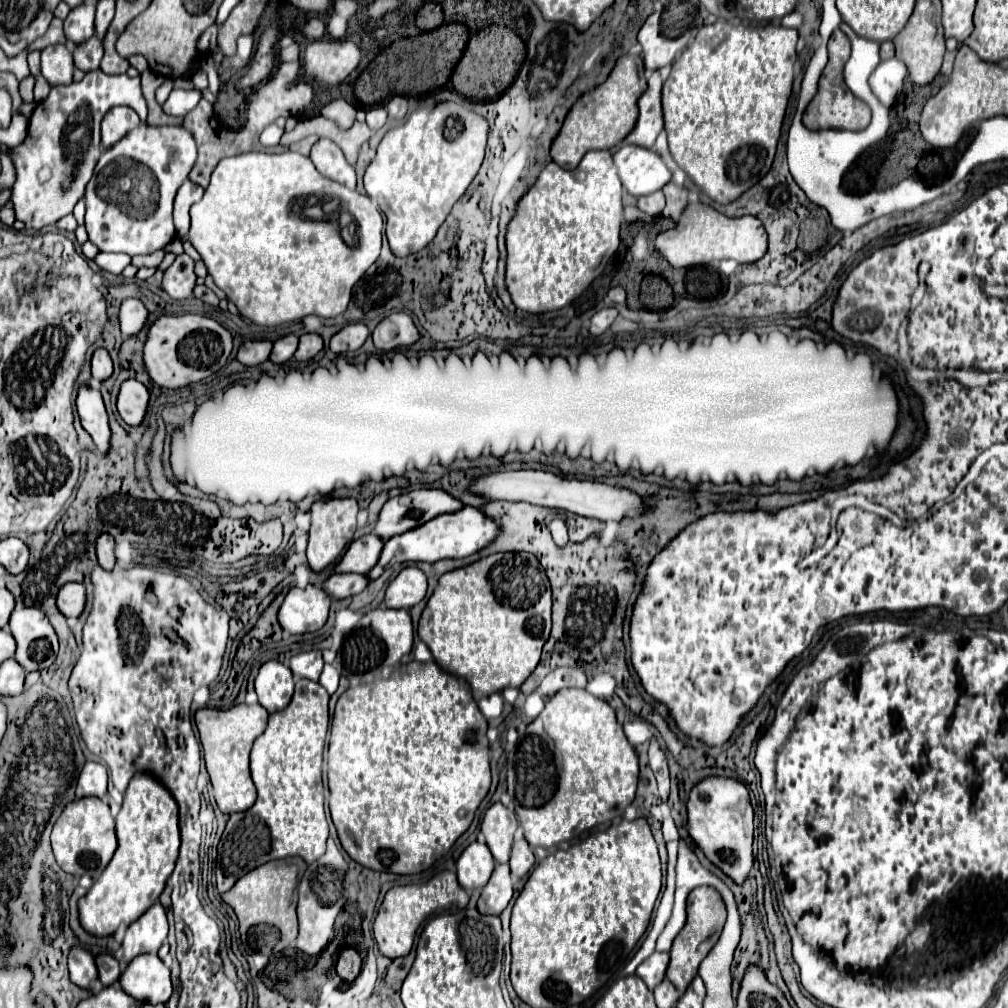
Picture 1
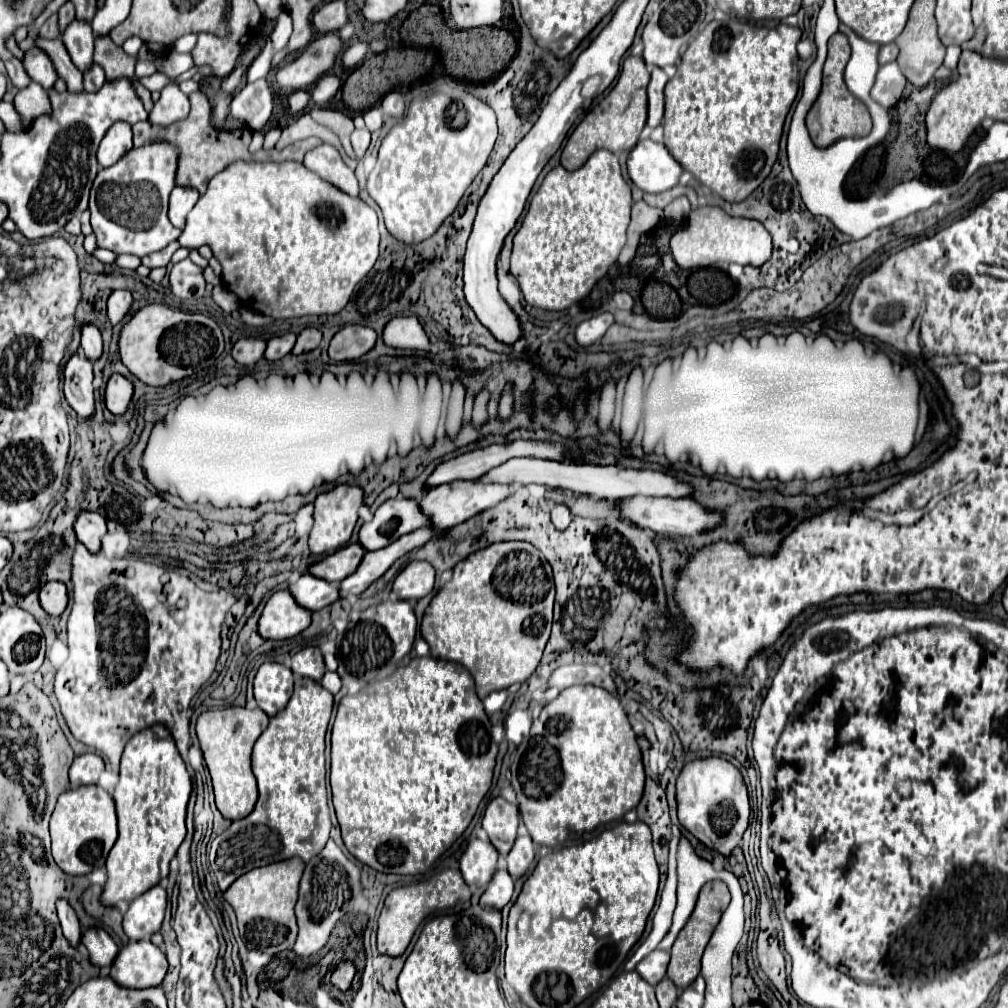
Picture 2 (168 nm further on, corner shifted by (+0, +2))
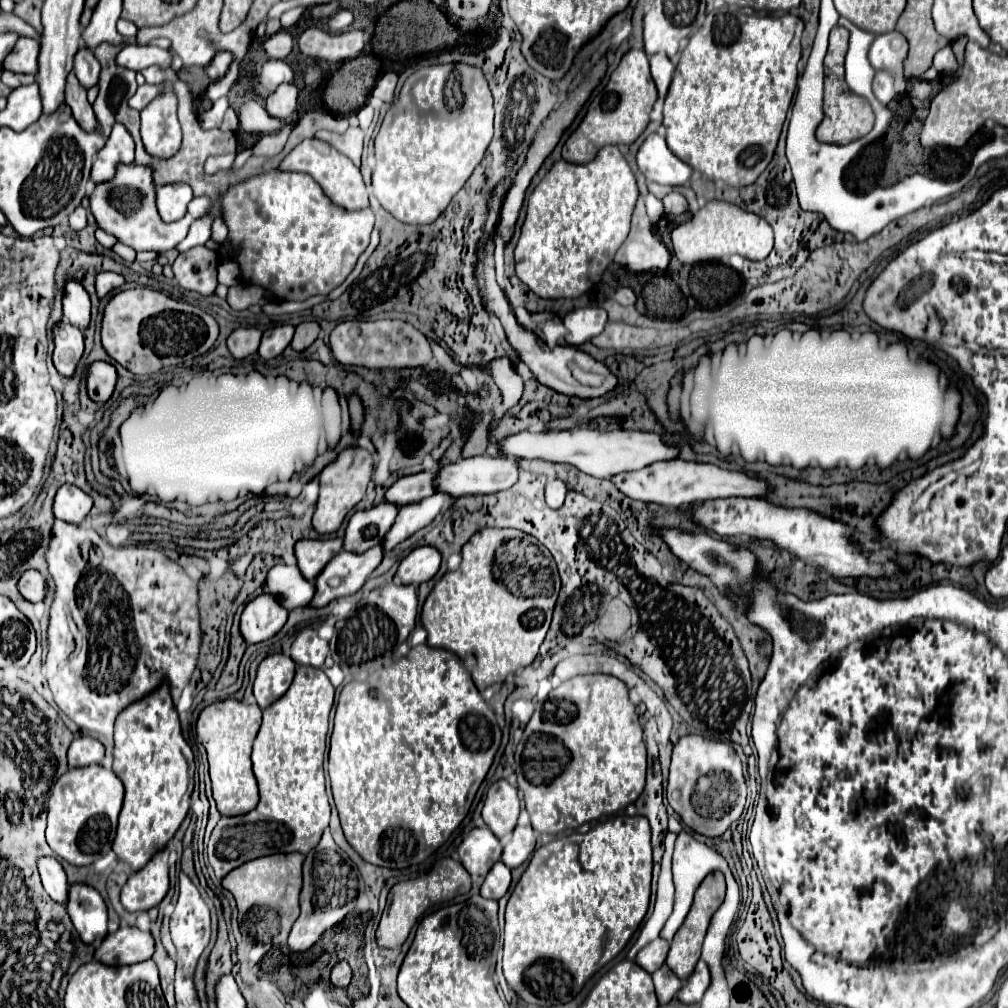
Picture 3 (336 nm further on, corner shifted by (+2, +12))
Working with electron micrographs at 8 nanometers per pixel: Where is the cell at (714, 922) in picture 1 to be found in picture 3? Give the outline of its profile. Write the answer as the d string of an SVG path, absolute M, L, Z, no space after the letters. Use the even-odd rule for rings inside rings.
M710 872L700 888L694 894L694 904L684 920L684 924L680 926L680 930L676 932L674 940L672 940L672 948L668 952L668 960L666 964L672 968L672 972L676 972L676 976L680 976L682 982L686 982L690 978L690 974L694 972L696 962L700 960L700 950L702 950L702 940L706 936L706 928L710 924L710 918L714 916L714 912L720 908L720 904L724 902L724 892L726 892L726 882L724 882L724 874L722 872Z

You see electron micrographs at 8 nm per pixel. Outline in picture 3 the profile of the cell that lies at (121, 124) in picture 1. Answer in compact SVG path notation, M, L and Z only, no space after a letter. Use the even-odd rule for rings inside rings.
M116 124L112 128L112 134L110 134L106 146L102 148L102 152L98 154L98 158L92 166L90 180L94 184L108 182L114 178L116 168L120 164L132 164L132 162L134 162L134 140L122 124Z

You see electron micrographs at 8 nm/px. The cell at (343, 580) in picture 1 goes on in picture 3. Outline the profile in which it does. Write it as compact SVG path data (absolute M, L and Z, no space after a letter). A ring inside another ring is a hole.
M276 564L268 570L264 590L272 594L280 604L284 604L286 610L306 606L316 592L312 588L312 582L300 576L298 566L286 566L286 564Z

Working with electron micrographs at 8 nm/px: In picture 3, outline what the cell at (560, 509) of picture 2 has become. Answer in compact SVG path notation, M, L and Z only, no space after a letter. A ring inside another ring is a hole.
M550 480L546 484L546 504L550 508L560 508L560 504L566 498L566 492L568 492L568 488L562 480Z

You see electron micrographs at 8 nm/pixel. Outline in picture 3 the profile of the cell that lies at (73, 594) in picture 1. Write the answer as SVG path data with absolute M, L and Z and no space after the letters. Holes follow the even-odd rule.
M26 570L18 580L18 592L28 602L40 602L46 594L46 580L38 570Z

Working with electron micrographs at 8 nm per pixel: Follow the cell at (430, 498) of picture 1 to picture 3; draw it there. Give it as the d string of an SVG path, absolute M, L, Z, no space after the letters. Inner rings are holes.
M384 502L374 508L356 512L348 520L342 550L362 554L368 548L376 546L384 538L388 528L394 524L396 512L398 508L392 508L392 504L384 504Z

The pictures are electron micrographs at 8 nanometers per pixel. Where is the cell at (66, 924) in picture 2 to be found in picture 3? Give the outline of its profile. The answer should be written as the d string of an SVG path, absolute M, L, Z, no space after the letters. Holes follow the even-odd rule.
M40 856L38 858L38 872L44 884L44 890L50 894L52 900L66 902L68 900L68 880L62 864L54 856Z

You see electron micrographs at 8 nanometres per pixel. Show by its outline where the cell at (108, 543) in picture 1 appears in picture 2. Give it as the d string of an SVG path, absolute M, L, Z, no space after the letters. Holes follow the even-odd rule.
M82 512L74 524L78 540L92 552L98 554L102 544L100 538L106 534L106 520L96 512Z

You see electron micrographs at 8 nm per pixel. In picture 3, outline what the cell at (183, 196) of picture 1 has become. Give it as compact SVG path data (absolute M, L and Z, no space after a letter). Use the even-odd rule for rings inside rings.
M170 184L156 188L156 208L164 222L176 222L186 214L186 206L192 200L188 184Z

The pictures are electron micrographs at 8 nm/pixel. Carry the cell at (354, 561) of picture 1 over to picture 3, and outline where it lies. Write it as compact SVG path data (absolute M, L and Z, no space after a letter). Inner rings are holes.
M330 538L330 540L298 540L294 546L296 562L300 568L300 574L306 580L314 580L316 574L320 574L320 568L332 560L342 548L340 538Z

